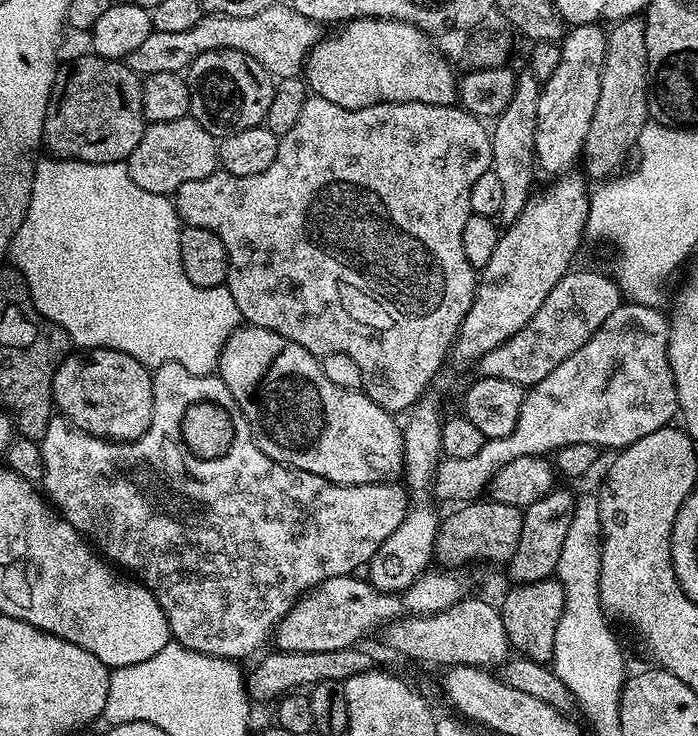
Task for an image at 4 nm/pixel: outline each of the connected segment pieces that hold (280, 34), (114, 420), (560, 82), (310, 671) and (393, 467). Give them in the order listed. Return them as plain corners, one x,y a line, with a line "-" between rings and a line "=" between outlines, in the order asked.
273,2
266,10
246,18
205,14
198,26
190,26
190,30
153,30
150,38
144,39
126,57
127,66
141,78
150,74
183,73
198,54
206,54
210,50
238,50
254,58
254,62
261,64
274,78
285,80
300,76
312,47
322,39
322,28
316,21
298,14
296,8
284,4
=
109,348
76,350
62,362
62,366
58,366
58,374
54,374
52,402
59,415
65,416
75,428
89,432
91,436
101,436
104,440
113,442
136,440
142,434
146,434
154,414
152,372
130,354
122,354
118,350
=
599,23
569,27
560,44
558,70
543,81
536,127
536,163
541,173
567,173
571,169
568,167
581,159
586,130
590,130
590,118
594,118
594,106
598,106
598,90
602,86
608,38
600,27
=
359,647
342,650
318,650
317,652
282,652
272,650
269,656
261,655
246,676
249,701
271,705
281,696
307,689
318,682
343,682
354,674
362,674
373,667
372,660
=
241,326
236,329
234,334
230,334
230,338
222,350
218,375
226,382
230,394
234,394
234,402
238,402
257,446
272,460
285,464
287,468
297,468
306,470
310,474
325,476
327,480
335,484
395,484
403,477
404,433
397,417
393,413
387,412
382,406
378,406
378,402
370,399
363,390
342,390
342,386
334,386
334,382
330,382
330,378
326,378
321,357
310,354
310,350
298,346
298,342
290,342
290,338
282,338
282,334
274,334
265,328

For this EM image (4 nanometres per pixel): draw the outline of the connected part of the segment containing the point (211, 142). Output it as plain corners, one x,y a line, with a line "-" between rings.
189,114
170,122
149,123
142,134
142,142
134,146
126,163
130,178
134,178
142,190
168,196
175,194
182,182
194,182
194,178
206,178
217,171
220,150
217,137
202,130
202,126
198,126
196,119

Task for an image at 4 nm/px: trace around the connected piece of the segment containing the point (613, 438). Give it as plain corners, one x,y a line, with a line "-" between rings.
621,303
620,308
614,310
614,314
610,314
602,326
598,326
586,346
574,350
574,354
570,354
570,358
566,358
558,370
546,374
542,382
531,385
525,391
522,410
511,434
506,438
485,440
482,450
478,450
474,458
441,459
436,465
435,499
475,502
487,493
494,474
517,458
545,457
555,454
560,448
578,443
590,443
598,450
619,450
638,442
638,438
646,438
646,434
654,434
654,430
669,427
677,419
680,403
668,361
669,317
662,313
660,308

